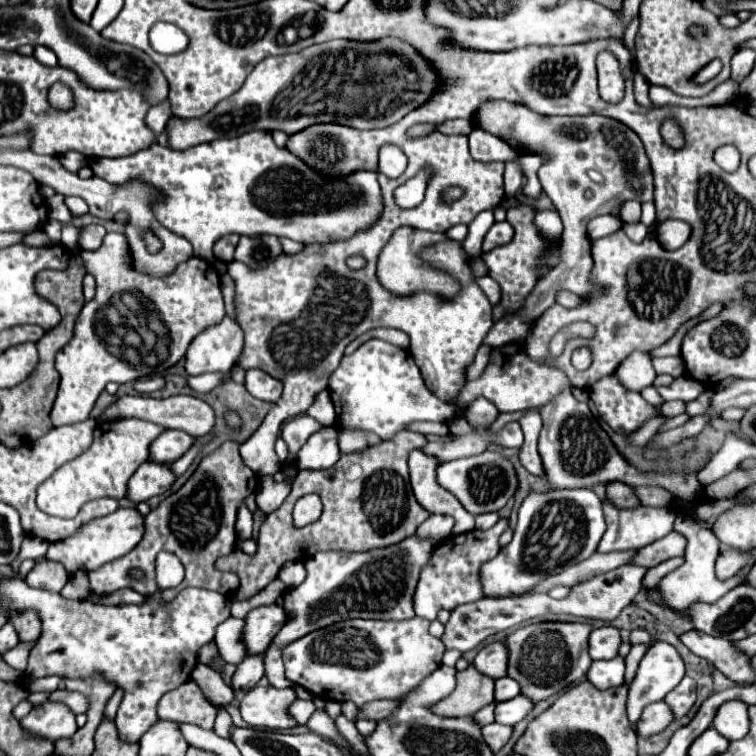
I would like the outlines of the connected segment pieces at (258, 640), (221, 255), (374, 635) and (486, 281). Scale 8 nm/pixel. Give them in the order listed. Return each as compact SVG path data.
M271 604L255 608L245 618L245 630L241 634L241 640L245 642L247 654L261 654L271 644L273 636L281 630L285 624L287 614L283 606Z
M229 234L215 242L213 247L213 255L216 259L225 263L230 263L234 260L234 251L238 244L240 236L237 234Z
M343 620L295 640L283 650L287 678L323 700L351 700L357 708L373 700L401 700L441 666L445 646L429 634L429 620Z
M489 276L476 278L476 282L478 286L481 286L481 290L486 294L487 298L489 298L491 306L497 306L497 302L501 302L501 288L493 278L489 278Z

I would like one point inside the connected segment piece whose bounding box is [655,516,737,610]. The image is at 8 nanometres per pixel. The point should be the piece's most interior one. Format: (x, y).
(694, 581)

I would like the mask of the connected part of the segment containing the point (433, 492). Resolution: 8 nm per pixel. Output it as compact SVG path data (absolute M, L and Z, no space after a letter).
M413 450L409 456L409 472L411 472L411 486L415 492L417 502L429 514L447 514L455 518L453 534L465 534L475 528L475 516L469 514L459 500L443 490L435 482L435 468L437 460L425 456L421 450Z

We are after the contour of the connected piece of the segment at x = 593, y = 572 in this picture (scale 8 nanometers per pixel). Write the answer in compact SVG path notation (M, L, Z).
M633 550L619 554L619 552L611 552L611 554L599 554L595 552L591 558L587 558L585 562L579 562L577 566L569 566L569 570L561 570L561 574L553 574L553 578L545 578L541 580L529 594L547 594L551 588L557 586L577 586L589 578L595 578L597 574L605 574L617 566L629 564L633 558Z

